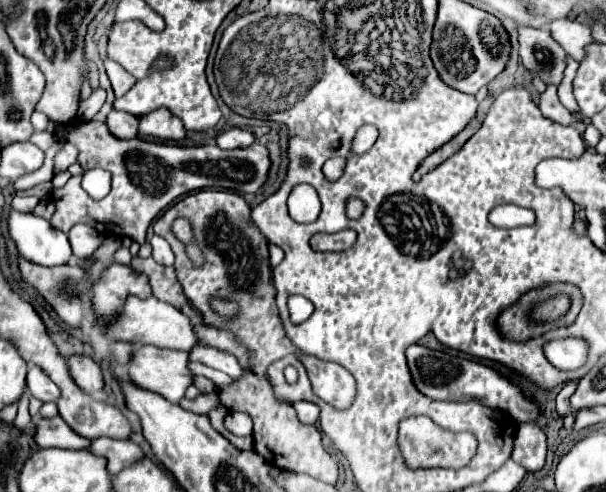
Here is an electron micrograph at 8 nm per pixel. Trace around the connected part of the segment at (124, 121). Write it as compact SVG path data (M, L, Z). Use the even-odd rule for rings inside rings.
M112 111L108 115L108 129L112 135L120 137L120 139L132 139L138 135L138 117L130 115L130 113L124 113L124 111Z

